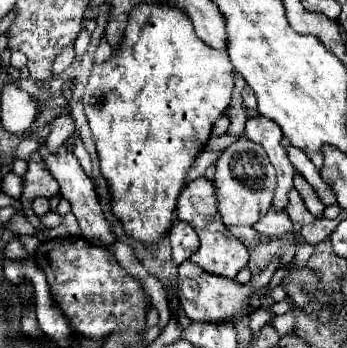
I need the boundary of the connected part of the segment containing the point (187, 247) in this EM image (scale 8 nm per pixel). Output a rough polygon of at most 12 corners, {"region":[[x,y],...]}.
{"region":[[184,221],[170,229],[176,265],[198,249],[196,231]]}

